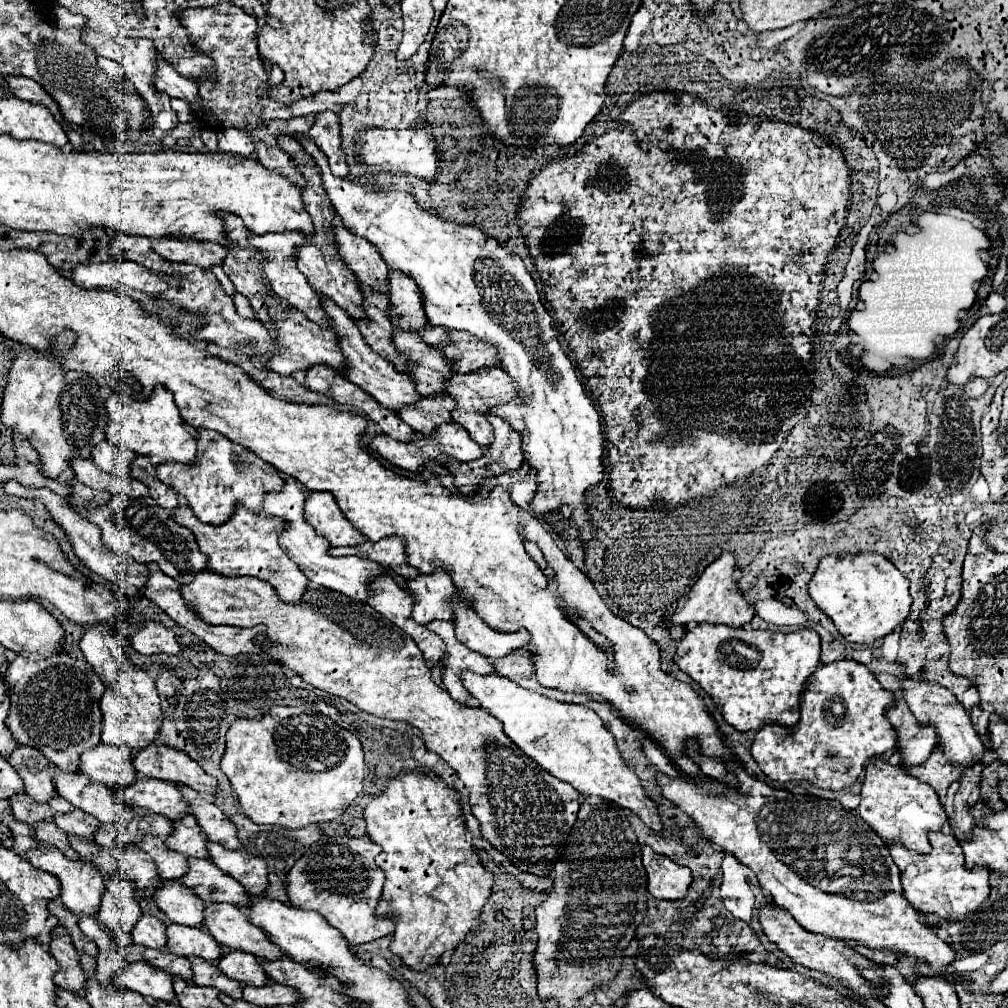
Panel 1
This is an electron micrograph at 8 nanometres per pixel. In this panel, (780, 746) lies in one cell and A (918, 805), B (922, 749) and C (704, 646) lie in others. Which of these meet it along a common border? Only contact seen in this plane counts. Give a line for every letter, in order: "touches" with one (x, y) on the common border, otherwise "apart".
A: touches (869, 761)
B: touches (891, 722)
C: touches (784, 725)

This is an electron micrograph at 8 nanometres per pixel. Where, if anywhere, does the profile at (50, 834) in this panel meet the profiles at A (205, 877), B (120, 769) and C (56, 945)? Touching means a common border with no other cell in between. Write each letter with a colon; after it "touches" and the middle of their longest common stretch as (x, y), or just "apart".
A: apart
B: apart
C: apart

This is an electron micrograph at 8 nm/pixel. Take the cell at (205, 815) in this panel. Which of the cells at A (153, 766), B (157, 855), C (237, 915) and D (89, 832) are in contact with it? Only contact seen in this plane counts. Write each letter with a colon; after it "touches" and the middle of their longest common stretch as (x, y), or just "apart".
A: touches (189, 787)
B: apart
C: apart
D: apart

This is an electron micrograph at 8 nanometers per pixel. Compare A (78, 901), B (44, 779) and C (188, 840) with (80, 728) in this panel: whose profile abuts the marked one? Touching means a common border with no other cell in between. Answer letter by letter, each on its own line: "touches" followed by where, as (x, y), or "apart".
A: apart
B: touches (41, 753)
C: apart

